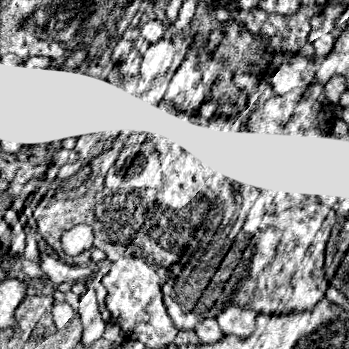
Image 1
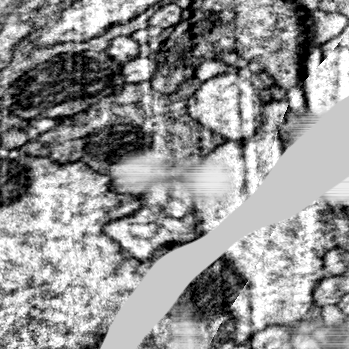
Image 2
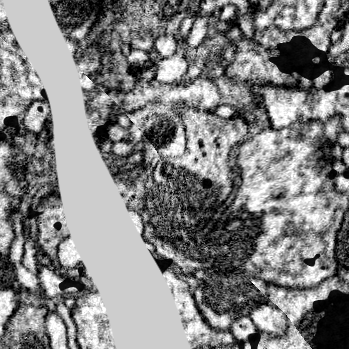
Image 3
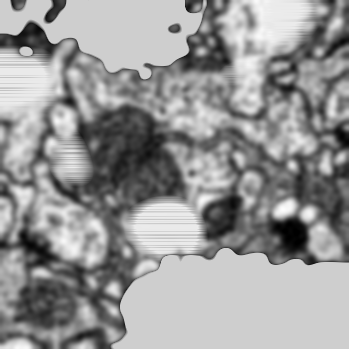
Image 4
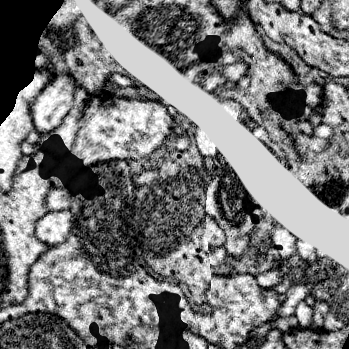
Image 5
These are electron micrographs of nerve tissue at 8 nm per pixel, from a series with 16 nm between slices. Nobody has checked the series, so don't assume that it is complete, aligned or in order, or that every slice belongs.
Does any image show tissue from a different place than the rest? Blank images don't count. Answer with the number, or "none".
2

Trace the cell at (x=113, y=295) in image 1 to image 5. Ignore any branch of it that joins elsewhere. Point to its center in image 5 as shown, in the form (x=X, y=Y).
(x=113, y=128)

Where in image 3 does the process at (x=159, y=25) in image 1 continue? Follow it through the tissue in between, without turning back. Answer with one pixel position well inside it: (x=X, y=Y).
(x=166, y=45)

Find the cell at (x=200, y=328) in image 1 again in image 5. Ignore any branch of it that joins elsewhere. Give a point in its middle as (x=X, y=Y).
(x=57, y=201)

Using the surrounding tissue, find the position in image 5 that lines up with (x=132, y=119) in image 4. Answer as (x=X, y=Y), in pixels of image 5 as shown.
(x=111, y=264)

